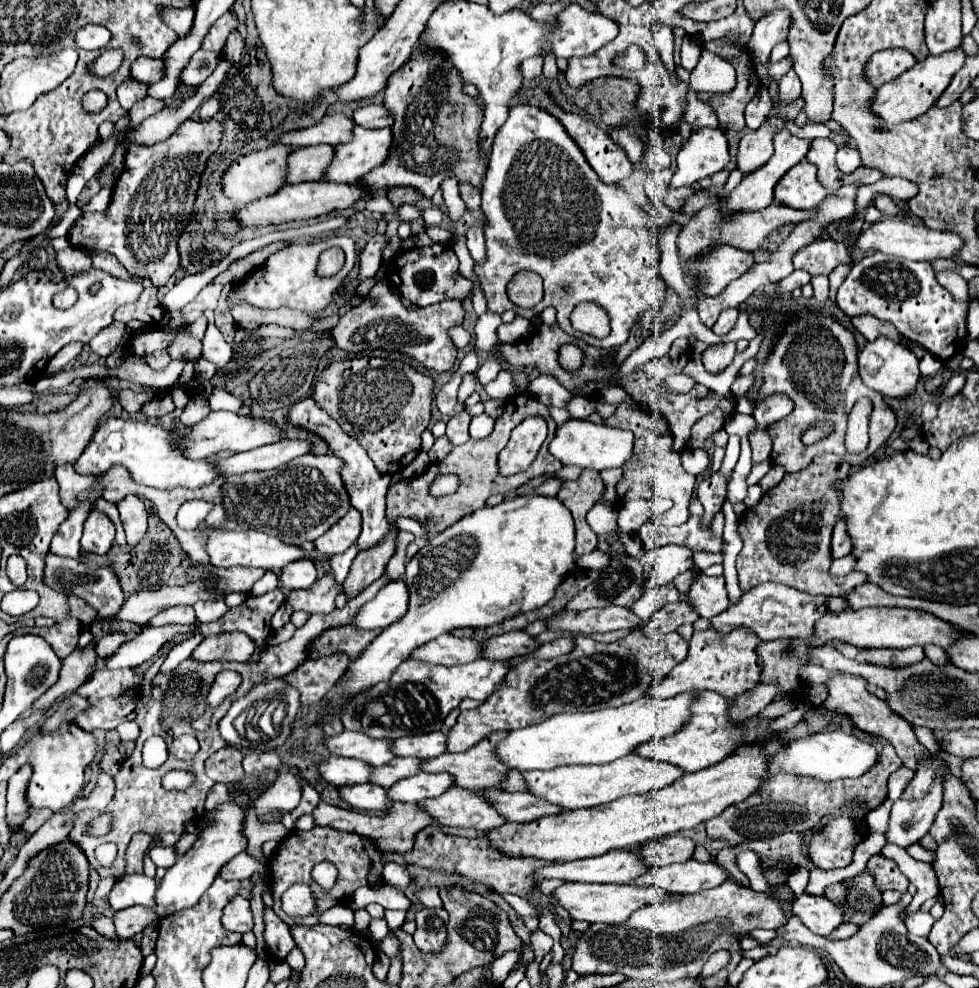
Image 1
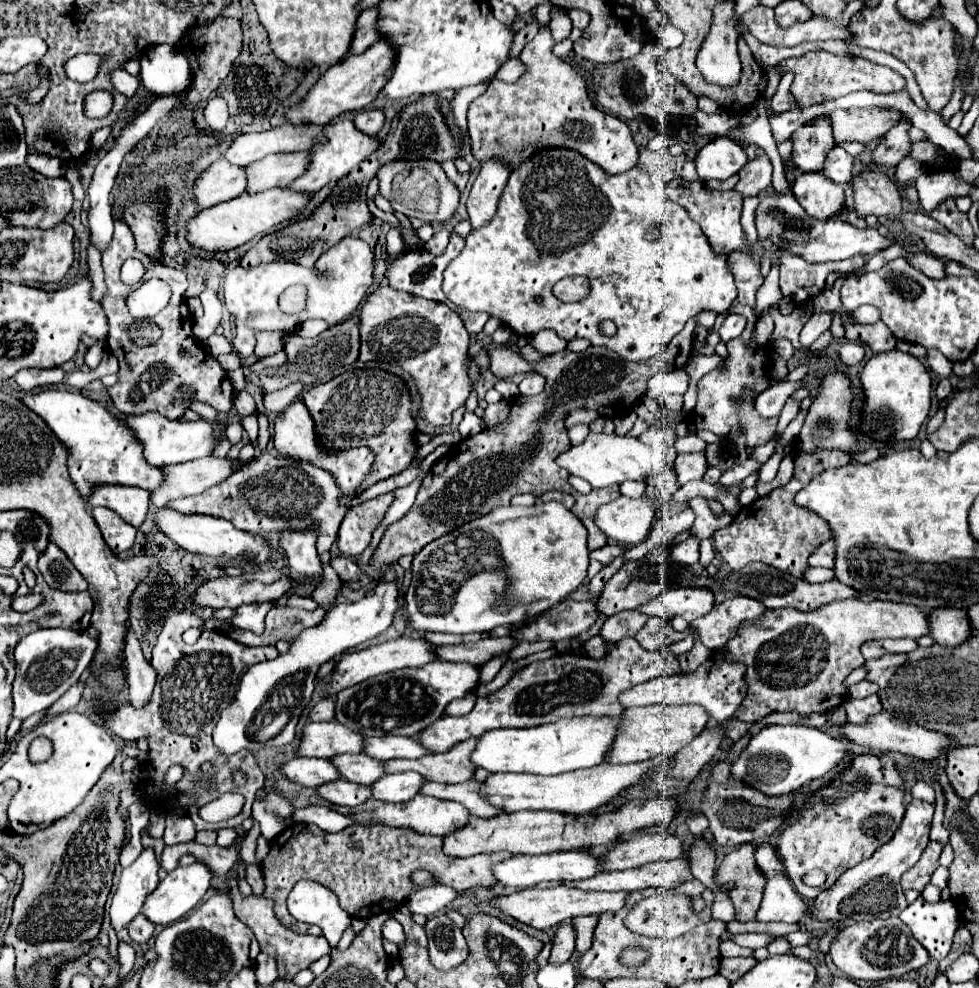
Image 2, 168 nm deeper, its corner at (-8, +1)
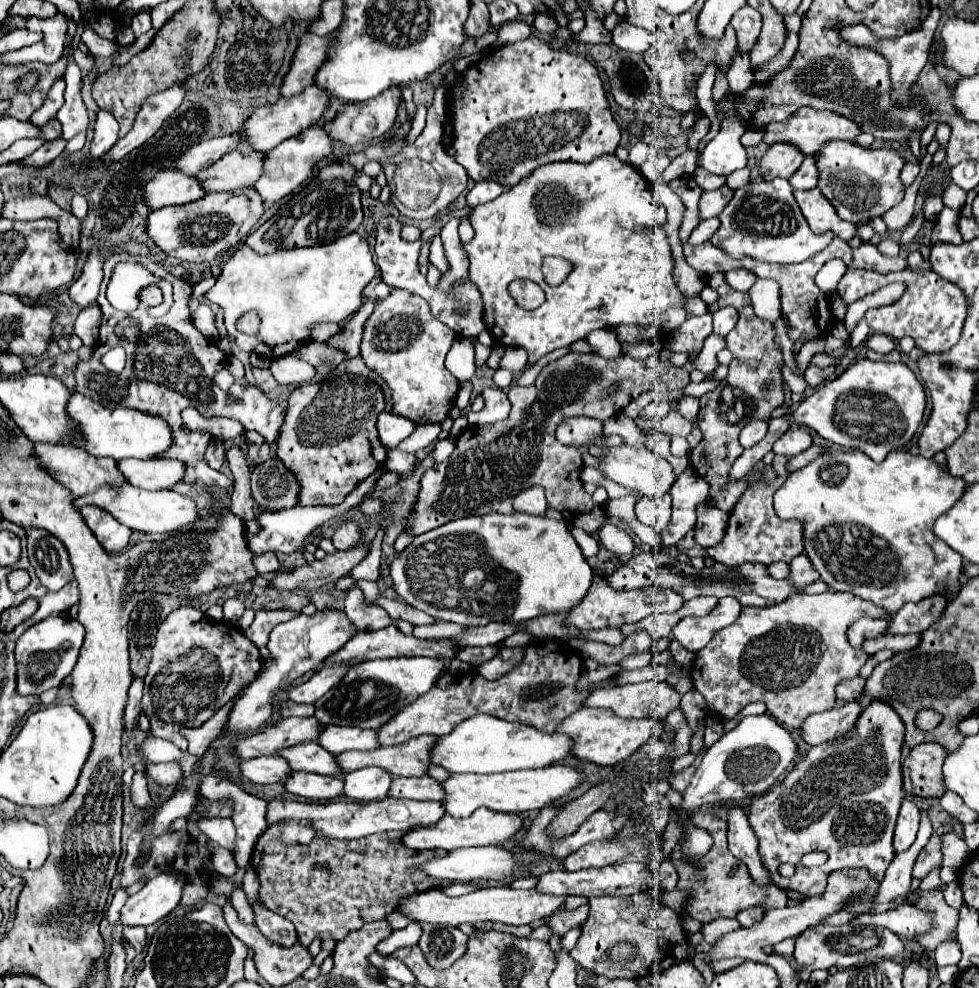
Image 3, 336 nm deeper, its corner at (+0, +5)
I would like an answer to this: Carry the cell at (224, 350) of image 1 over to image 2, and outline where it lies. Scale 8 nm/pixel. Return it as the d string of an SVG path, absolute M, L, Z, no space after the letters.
M231 352L231 354L223 354L223 356L217 356L217 360L221 362L221 366L223 366L227 372L237 370L237 368L241 366L241 360L239 360L239 356L237 356L235 352Z

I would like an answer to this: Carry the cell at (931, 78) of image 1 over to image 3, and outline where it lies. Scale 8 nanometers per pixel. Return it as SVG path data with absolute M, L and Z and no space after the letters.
M799 108L793 116L785 118L783 122L777 124L769 124L769 128L765 128L765 142L767 144L775 144L777 140L787 140L791 144L797 144L797 148L801 148L803 154L815 154L819 152L827 142L831 140L855 140L863 130L849 118L831 112L831 110L815 110L815 108Z

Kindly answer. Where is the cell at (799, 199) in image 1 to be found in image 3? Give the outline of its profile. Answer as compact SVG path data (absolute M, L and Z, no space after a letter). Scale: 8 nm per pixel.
M819 188L797 190L793 194L795 194L795 200L797 200L799 208L803 210L803 216L807 218L807 222L809 222L813 232L833 230L845 242L849 242L851 238L857 236L855 226L851 222L845 222L845 220L841 220L837 216L835 208L831 206L831 202L823 196L823 192Z

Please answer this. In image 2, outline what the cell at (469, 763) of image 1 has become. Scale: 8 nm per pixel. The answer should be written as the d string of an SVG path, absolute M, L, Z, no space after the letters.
M469 738L469 740L463 740L461 744L455 744L449 752L425 754L415 760L407 760L407 758L387 760L385 772L393 774L393 772L413 770L431 782L445 782L445 784L467 782L473 776L473 764L469 756L475 744L477 744L477 738Z

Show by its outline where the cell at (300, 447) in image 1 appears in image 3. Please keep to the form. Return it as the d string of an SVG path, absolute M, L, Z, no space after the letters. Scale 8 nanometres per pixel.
M129 458L129 460L121 460L121 464L117 466L125 474L129 484L153 492L171 490L177 482L183 482L185 476L185 464L181 464L179 460Z

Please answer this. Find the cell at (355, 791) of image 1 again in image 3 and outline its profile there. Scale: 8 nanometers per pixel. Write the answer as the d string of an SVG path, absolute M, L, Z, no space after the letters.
M293 772L285 782L285 788L307 800L329 802L343 794L343 778L341 776L321 776L309 772Z

